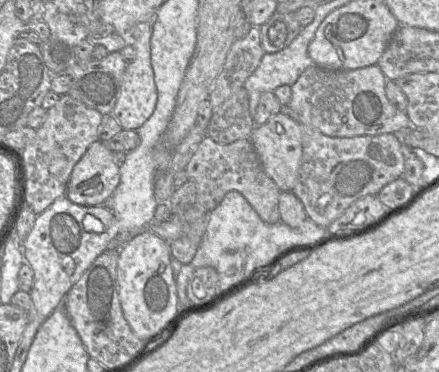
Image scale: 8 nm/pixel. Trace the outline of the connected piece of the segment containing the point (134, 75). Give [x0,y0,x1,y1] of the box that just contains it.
[110,22,157,130]

